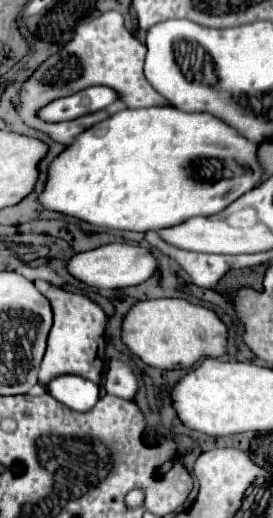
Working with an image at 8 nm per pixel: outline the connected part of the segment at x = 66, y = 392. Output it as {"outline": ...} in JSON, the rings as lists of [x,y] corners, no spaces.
{"outline":[[[59,376],[47,384],[47,390],[61,404],[77,412],[91,410],[99,400],[99,386],[81,376]]]}

